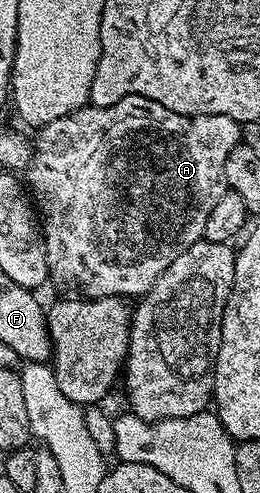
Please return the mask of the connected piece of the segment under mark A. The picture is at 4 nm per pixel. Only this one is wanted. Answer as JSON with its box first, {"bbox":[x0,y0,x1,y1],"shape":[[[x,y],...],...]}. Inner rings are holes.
{"bbox":[24,93,240,295],"shape":[[[135,93],[128,95],[117,105],[96,107],[87,104],[75,113],[69,113],[60,119],[52,119],[52,123],[41,126],[37,130],[38,138],[35,136],[32,141],[33,153],[24,173],[24,181],[40,214],[42,236],[46,239],[46,258],[51,274],[55,278],[58,276],[66,281],[75,281],[78,285],[95,285],[99,294],[110,295],[117,290],[114,289],[117,285],[134,285],[141,277],[149,278],[151,275],[164,272],[172,263],[172,259],[176,259],[176,255],[192,247],[192,243],[203,240],[206,220],[212,207],[216,207],[216,203],[220,203],[220,199],[228,191],[224,163],[235,145],[239,144],[238,129],[240,129],[239,122],[230,117],[224,115],[189,117]]]}

